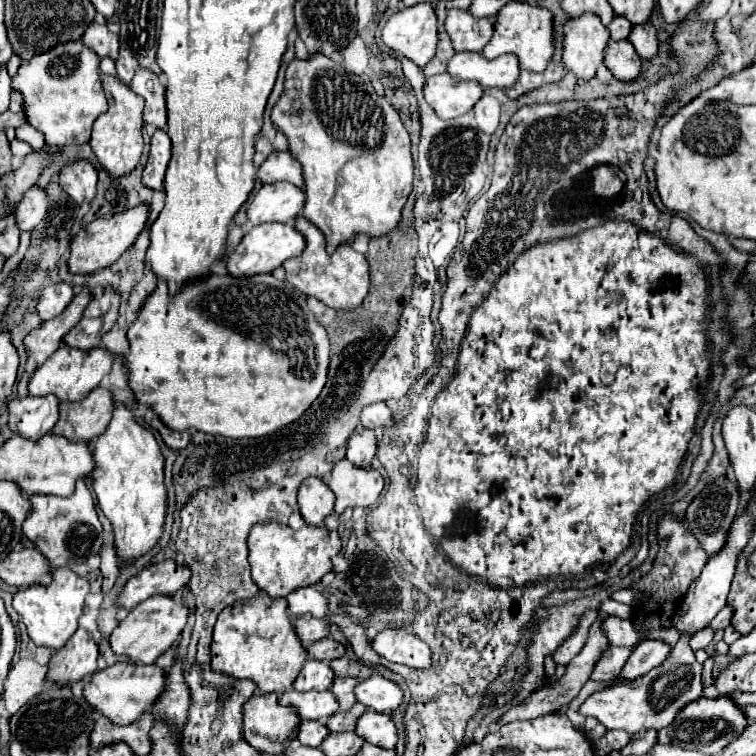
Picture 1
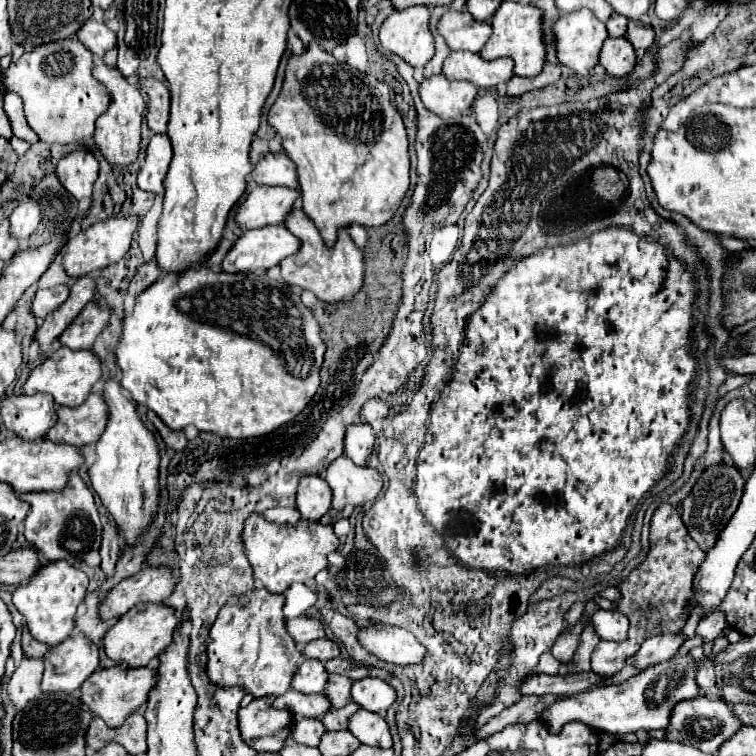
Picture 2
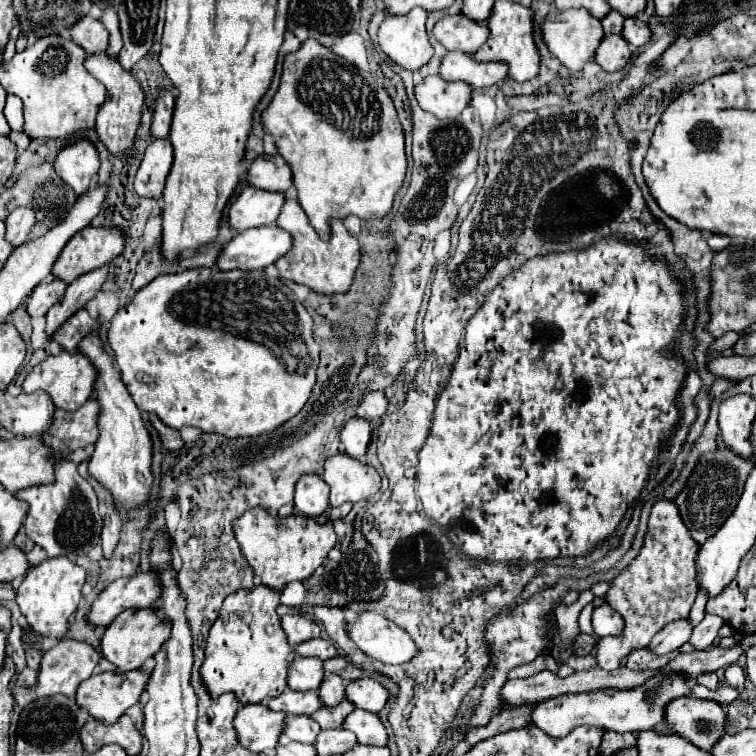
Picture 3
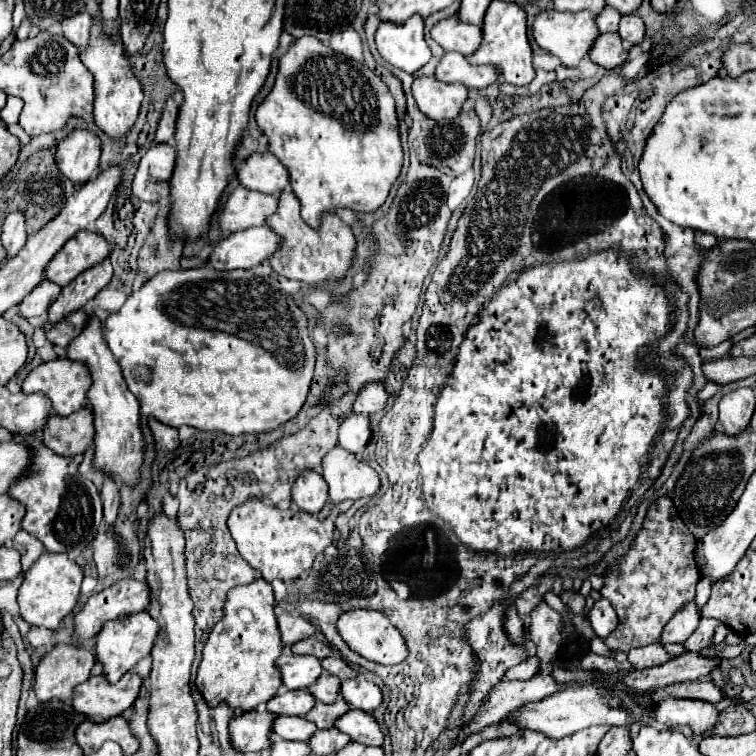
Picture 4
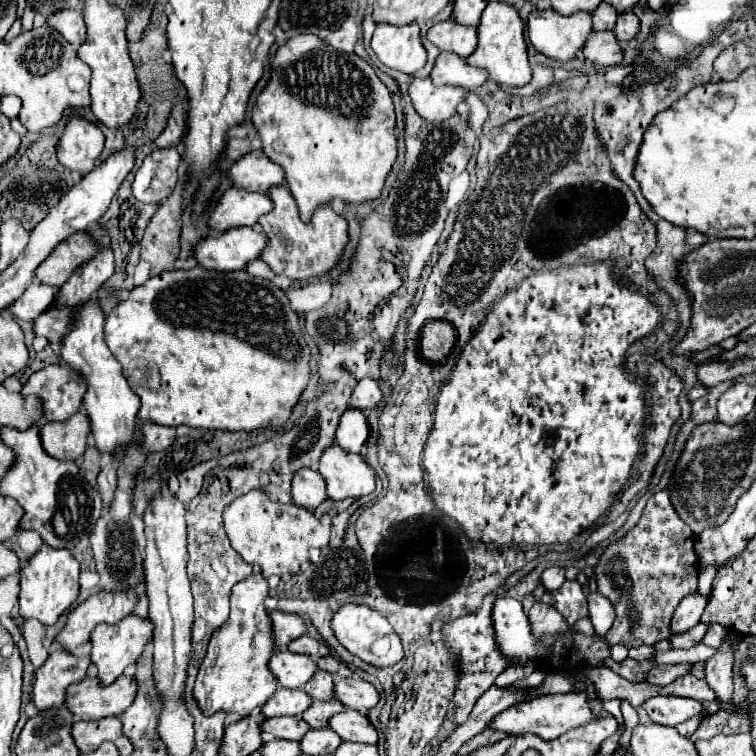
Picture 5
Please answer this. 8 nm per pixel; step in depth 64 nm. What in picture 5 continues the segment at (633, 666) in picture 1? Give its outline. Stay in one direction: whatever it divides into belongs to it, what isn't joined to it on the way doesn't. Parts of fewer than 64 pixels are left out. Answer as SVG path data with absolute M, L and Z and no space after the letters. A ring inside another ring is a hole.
M694 592L688 594L688 598L684 598L684 602L680 602L680 606L674 612L672 618L672 634L680 634L682 630L690 630L692 626L696 626L700 622L700 616L704 612L708 604L708 598Z

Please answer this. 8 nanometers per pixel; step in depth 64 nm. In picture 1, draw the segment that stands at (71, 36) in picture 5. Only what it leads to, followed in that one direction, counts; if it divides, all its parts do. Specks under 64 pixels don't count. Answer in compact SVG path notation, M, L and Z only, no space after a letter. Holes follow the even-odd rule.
M92 22L86 32L82 34L82 42L92 50L96 52L100 58L104 56L110 56L110 58L118 58L118 50L120 50L120 44L118 44L118 34L110 32L106 28L106 24L98 24L98 22Z

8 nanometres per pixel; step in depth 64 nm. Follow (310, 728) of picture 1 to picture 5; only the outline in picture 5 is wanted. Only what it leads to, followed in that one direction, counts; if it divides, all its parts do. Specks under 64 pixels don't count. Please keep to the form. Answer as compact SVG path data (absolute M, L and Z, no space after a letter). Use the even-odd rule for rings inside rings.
M284 716L284 718L266 718L260 724L260 732L272 734L274 738L298 740L310 730L310 726L300 716Z

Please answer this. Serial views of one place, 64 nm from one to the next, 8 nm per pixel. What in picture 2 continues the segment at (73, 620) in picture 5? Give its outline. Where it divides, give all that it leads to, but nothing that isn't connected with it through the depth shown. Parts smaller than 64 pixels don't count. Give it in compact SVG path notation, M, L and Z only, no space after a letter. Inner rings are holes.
M166 566L142 568L138 574L118 582L100 602L98 616L102 620L112 620L130 610L138 602L166 602L174 592L178 578Z

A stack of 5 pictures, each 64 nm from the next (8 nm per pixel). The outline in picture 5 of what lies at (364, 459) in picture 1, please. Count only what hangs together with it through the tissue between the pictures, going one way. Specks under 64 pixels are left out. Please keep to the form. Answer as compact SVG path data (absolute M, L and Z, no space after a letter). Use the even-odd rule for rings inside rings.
M348 406L338 420L336 442L348 452L360 452L368 438L368 420L362 410Z

